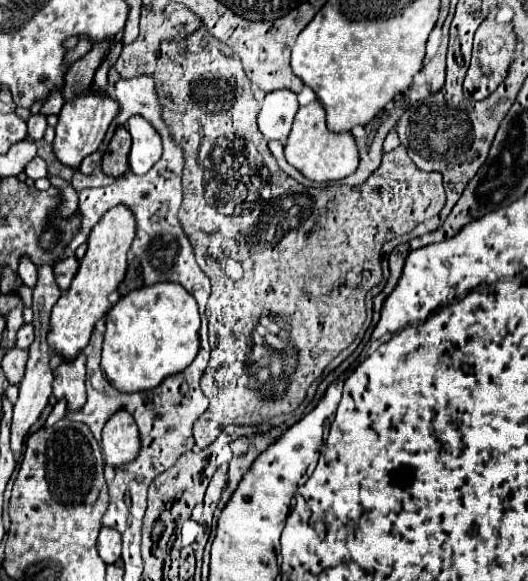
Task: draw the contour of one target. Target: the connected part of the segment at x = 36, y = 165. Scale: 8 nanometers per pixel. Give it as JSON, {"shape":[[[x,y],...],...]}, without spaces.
{"shape":[[[34,157],[26,167],[24,167],[24,173],[30,177],[30,179],[40,179],[40,177],[46,177],[48,169],[46,169],[46,161],[42,157]]]}

